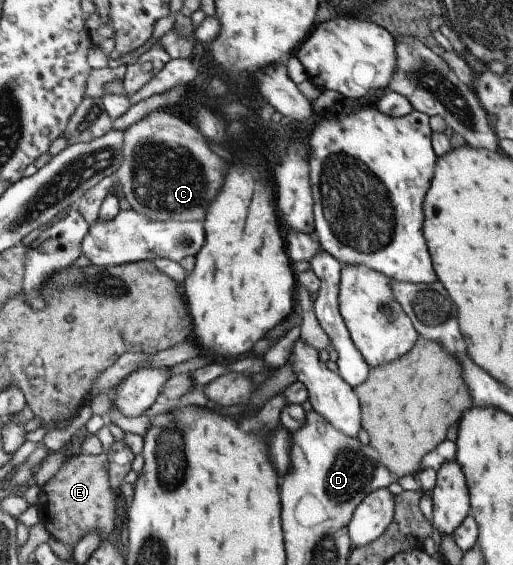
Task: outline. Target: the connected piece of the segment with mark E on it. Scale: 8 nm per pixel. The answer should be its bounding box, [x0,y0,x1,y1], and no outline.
[33,450,119,544]

